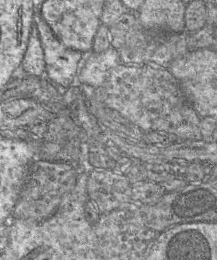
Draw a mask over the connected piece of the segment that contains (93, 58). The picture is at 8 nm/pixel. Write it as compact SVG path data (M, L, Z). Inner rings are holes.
M110 46L106 51L101 53L82 53L84 62L77 74L75 83L80 85L89 85L93 88L100 87L114 67L120 62L118 51Z

